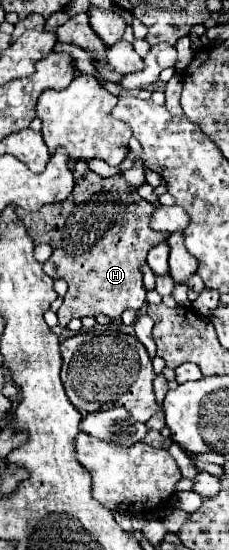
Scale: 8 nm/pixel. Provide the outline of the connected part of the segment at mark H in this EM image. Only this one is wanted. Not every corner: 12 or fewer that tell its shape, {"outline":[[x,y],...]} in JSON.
{"outline":[[75,163],[65,201],[17,207],[61,327],[145,303],[141,267],[169,239],[123,173]]}

